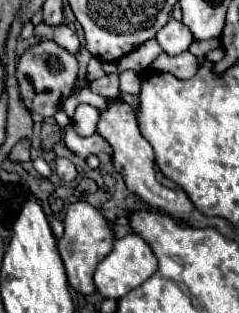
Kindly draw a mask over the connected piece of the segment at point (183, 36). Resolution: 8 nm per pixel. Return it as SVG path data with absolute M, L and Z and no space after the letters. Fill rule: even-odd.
M168 20L168 24L164 28L160 28L160 32L156 34L156 42L160 44L162 52L170 54L170 56L176 56L176 54L182 54L188 50L190 42L192 42L192 34L190 30L178 22L178 20Z

